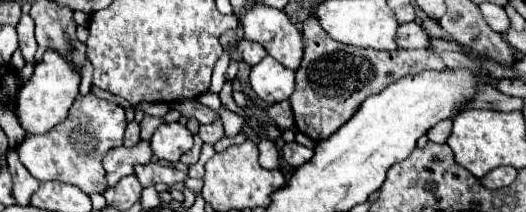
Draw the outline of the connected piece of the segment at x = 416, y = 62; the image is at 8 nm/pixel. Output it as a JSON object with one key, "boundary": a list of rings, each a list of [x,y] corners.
{"boundary":[[[315,16],[303,22],[303,60],[297,72],[295,92],[289,102],[295,112],[295,126],[299,132],[307,134],[317,142],[329,138],[339,126],[343,126],[353,112],[359,108],[363,98],[377,94],[391,82],[407,76],[419,74],[421,70],[443,70],[445,64],[431,50],[371,50],[345,46],[335,42],[321,26]]]}

